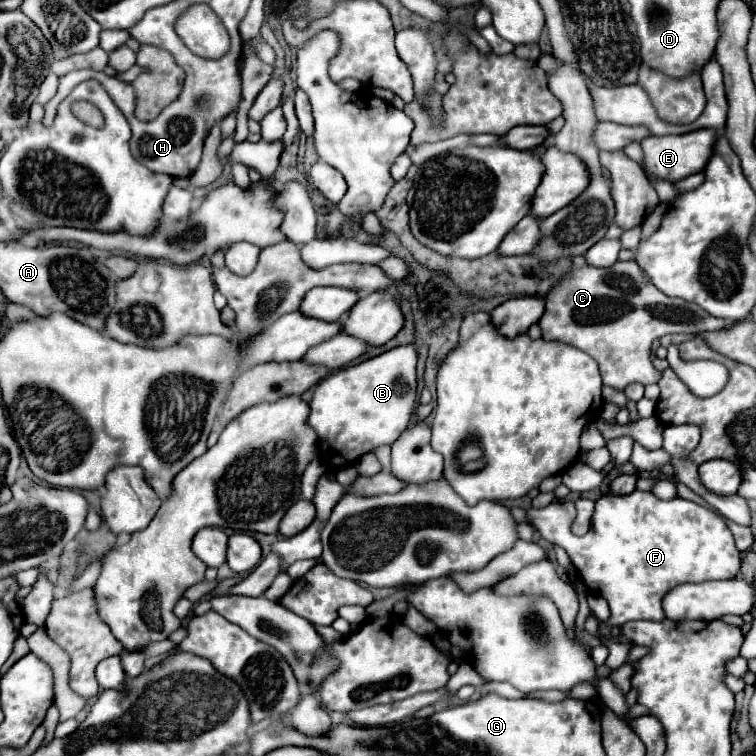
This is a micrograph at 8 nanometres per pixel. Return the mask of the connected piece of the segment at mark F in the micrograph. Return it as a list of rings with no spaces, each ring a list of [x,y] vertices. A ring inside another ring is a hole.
[[[634,490],[626,496],[604,494],[596,500],[590,530],[586,536],[574,536],[570,532],[570,524],[574,522],[574,518],[576,506],[570,500],[554,500],[546,508],[528,510],[528,522],[538,530],[538,534],[556,546],[562,546],[568,552],[586,588],[608,600],[612,616],[602,622],[604,626],[622,626],[630,620],[662,620],[662,600],[672,588],[688,582],[734,578],[740,570],[740,550],[736,548],[734,536],[724,518],[714,510],[698,506],[680,496],[672,500],[660,500],[650,492],[640,490]]]

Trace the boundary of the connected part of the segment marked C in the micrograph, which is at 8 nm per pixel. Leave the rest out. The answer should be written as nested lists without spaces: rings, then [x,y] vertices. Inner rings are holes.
[[[584,256],[572,258],[572,274],[560,282],[546,298],[546,310],[540,318],[542,338],[550,342],[564,342],[590,354],[602,374],[602,382],[616,390],[624,390],[632,382],[654,384],[660,372],[650,362],[652,344],[666,334],[702,334],[726,328],[726,320],[716,318],[680,298],[670,298],[660,292],[640,266],[630,262],[616,262],[610,268],[594,268],[584,262]]]

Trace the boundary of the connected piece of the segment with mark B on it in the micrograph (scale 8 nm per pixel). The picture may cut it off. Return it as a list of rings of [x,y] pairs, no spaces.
[[[412,344],[396,346],[360,364],[340,368],[316,384],[308,424],[320,440],[322,460],[330,468],[346,466],[382,444],[392,444],[406,430],[416,408],[416,360]]]

